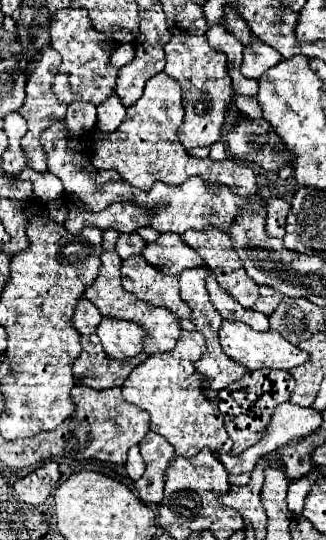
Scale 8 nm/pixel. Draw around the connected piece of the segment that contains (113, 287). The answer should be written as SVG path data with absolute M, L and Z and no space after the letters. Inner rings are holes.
M115 250L111 252L103 252L101 254L101 268L99 268L99 276L95 278L95 282L85 290L85 298L91 300L99 312L103 316L109 316L109 318L125 318L125 320L131 320L131 322L137 322L141 324L143 328L147 328L149 332L149 340L147 340L147 346L145 346L145 352L149 354L155 354L155 352L167 352L175 346L179 334L181 334L181 326L179 326L179 318L167 310L167 308L159 308L159 306L151 306L143 300L139 300L135 294L127 292L123 286L121 286L121 274L119 274L119 268L121 268L121 258Z

